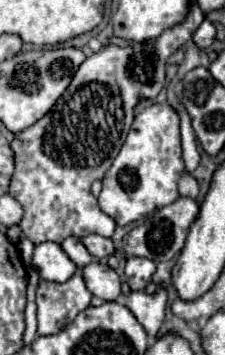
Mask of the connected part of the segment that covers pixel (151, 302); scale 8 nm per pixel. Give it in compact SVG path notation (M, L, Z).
M160 288L154 294L132 292L126 306L144 326L146 334L150 338L156 338L156 334L164 322L164 316L166 316L166 302L168 302L168 292L164 288Z

